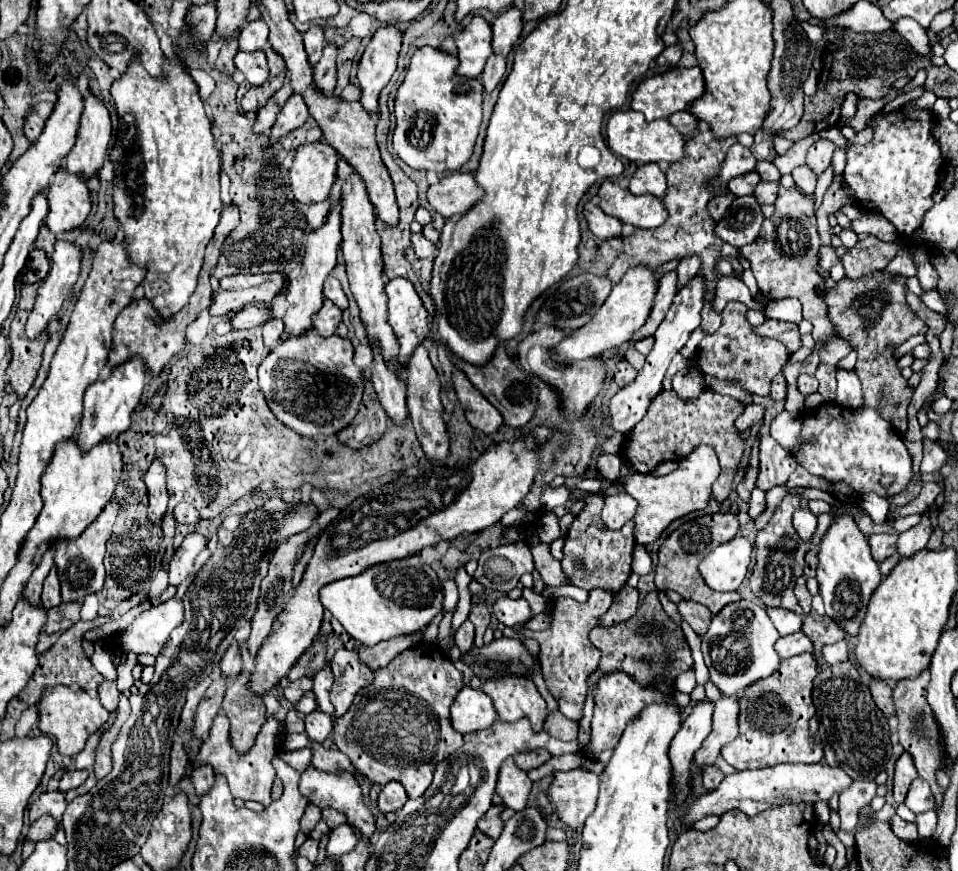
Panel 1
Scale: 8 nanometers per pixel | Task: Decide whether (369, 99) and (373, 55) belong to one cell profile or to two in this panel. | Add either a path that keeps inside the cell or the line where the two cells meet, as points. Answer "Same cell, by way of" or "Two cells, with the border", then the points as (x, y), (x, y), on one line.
Same cell, by way of (375, 69)

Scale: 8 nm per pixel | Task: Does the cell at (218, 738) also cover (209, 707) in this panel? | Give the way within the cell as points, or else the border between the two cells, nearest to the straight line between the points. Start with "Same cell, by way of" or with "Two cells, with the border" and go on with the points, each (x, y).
Two cells, with the border (201, 741), (207, 738), (207, 735), (209, 734), (210, 728), (212, 727), (212, 724), (214, 723), (216, 716), (222, 712)

